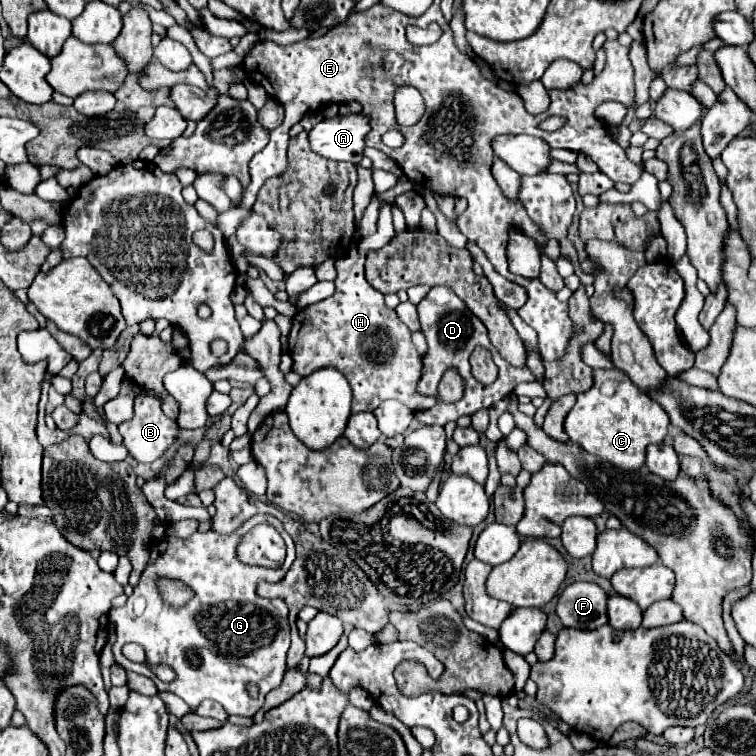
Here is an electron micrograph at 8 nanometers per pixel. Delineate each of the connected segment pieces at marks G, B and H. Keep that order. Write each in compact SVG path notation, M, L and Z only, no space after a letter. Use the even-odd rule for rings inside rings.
M256 514L248 522L244 522L244 526L232 536L218 536L216 532L206 532L206 534L196 532L190 538L176 538L172 534L164 534L160 538L160 544L162 546L158 546L158 548L164 548L164 550L158 554L156 560L148 562L148 566L142 572L142 578L140 578L138 586L134 588L132 596L128 596L126 604L122 608L110 610L110 622L116 628L116 642L112 646L116 664L120 664L126 670L132 670L132 672L138 672L138 674L144 674L144 676L152 678L156 682L158 690L174 692L192 710L196 710L202 704L202 700L210 698L210 700L220 702L228 714L254 716L256 710L264 704L264 696L270 690L274 690L276 686L280 686L280 682L282 682L282 678L284 678L284 674L288 670L288 666L286 666L286 652L288 652L288 646L290 646L290 626L288 626L288 608L286 608L286 604L282 600L260 598L256 594L256 586L264 578L282 580L282 576L288 572L290 564L294 562L294 542L292 542L292 538L288 536L288 532L282 528L282 524L274 516L270 516L270 514ZM258 524L274 526L280 532L280 536L284 538L286 546L288 546L288 556L286 556L284 564L280 568L276 568L276 570L274 568L250 568L250 564L242 564L238 560L238 554L236 554L238 540L246 532L250 532L250 528L254 528ZM158 576L184 580L190 588L194 588L196 596L190 602L186 602L182 608L168 608L162 602L162 598L160 598L160 594L156 590L156 578ZM154 606L158 606L158 610L162 610L166 614L154 614ZM124 642L138 642L144 648L144 652L146 652L148 664L130 662L122 654L122 644ZM158 664L166 664L166 666L170 666L176 672L174 682L166 684L166 682L158 680L158 676L148 668L148 666L158 666ZM248 682L254 682L260 688L258 698L252 698L248 694L248 690L246 690Z
M136 396L134 416L118 424L118 430L128 452L138 462L152 462L160 458L164 450L174 442L178 424L162 412L160 400L156 396Z
M390 204L380 206L378 230L372 236L360 238L352 244L344 258L336 260L336 292L334 296L302 308L292 318L292 334L288 342L290 356L294 360L292 370L300 376L310 376L320 368L336 368L346 376L352 386L354 400L352 412L372 412L380 402L394 398L406 404L410 410L422 410L432 406L432 398L416 394L416 382L420 378L420 354L416 352L408 326L384 304L384 294L374 290L364 278L364 256L370 248L378 250L394 236Z

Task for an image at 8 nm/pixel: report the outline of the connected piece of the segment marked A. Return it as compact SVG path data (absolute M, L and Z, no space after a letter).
M346 114L318 122L310 132L310 148L324 158L358 164L362 160L364 136L370 130L366 116Z

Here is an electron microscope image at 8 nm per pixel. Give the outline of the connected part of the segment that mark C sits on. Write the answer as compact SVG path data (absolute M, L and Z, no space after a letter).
M618 368L594 370L592 388L578 394L578 400L576 400L574 408L568 412L566 422L564 422L564 430L570 438L570 442L580 444L588 454L598 456L600 460L606 460L612 466L622 468L622 470L638 470L644 464L646 446L648 444L660 444L664 440L664 436L668 434L668 426L670 426L670 418L666 416L662 406L656 400L652 400L648 394L638 390L634 386L634 382Z

